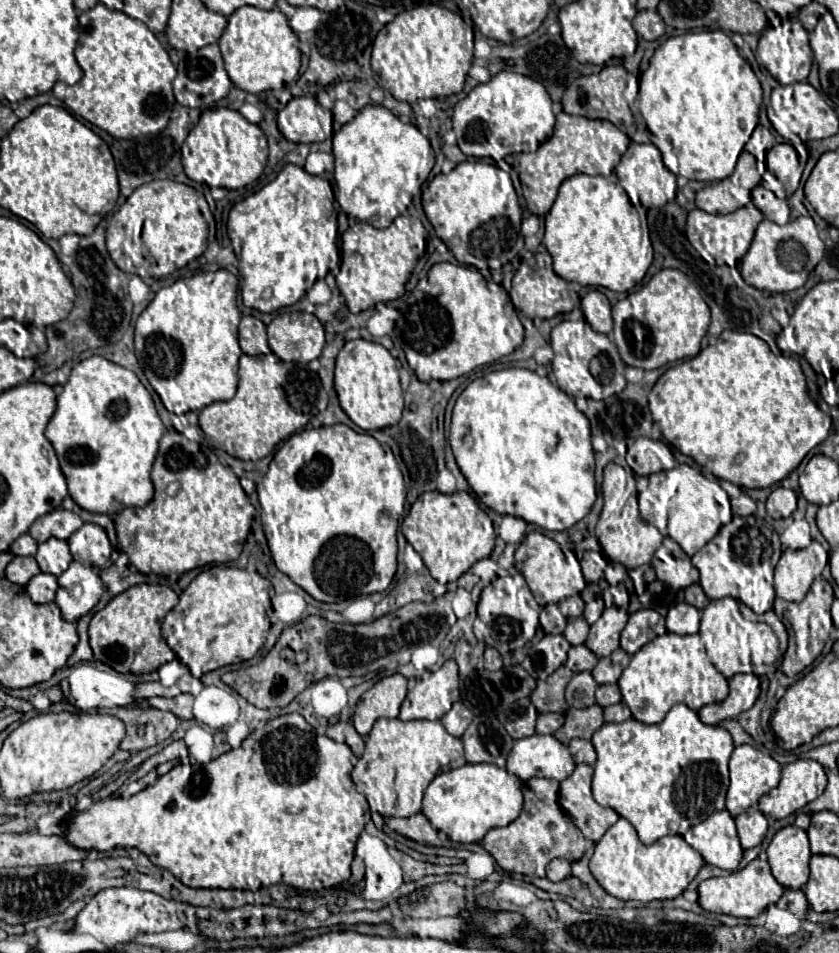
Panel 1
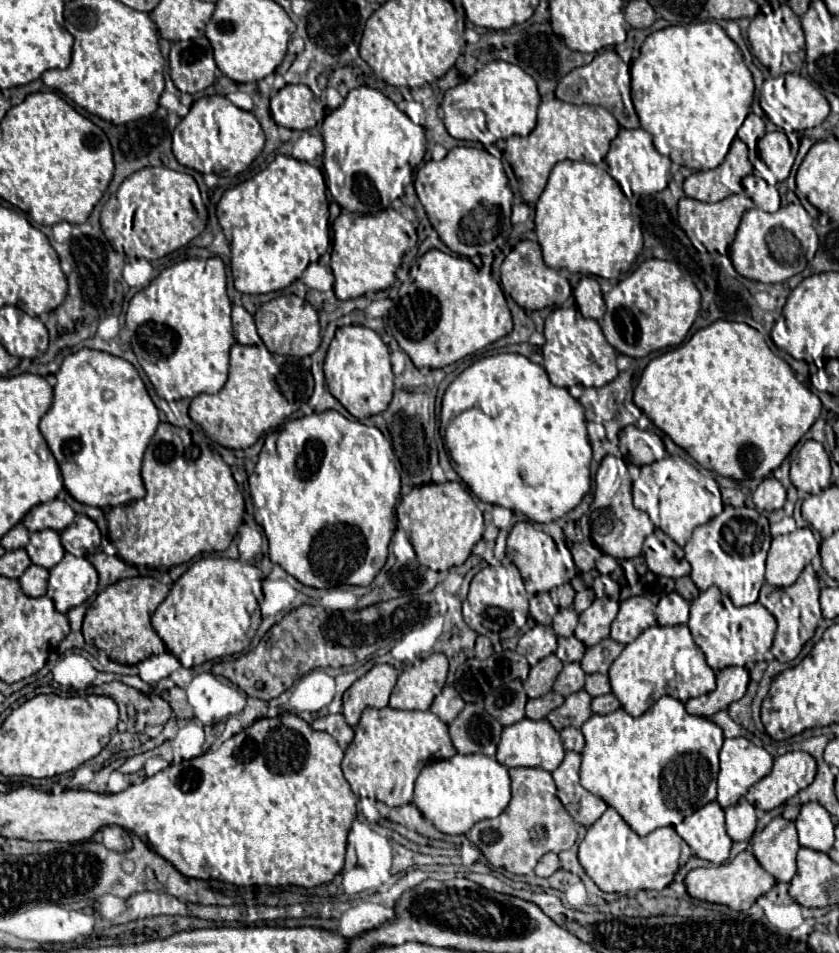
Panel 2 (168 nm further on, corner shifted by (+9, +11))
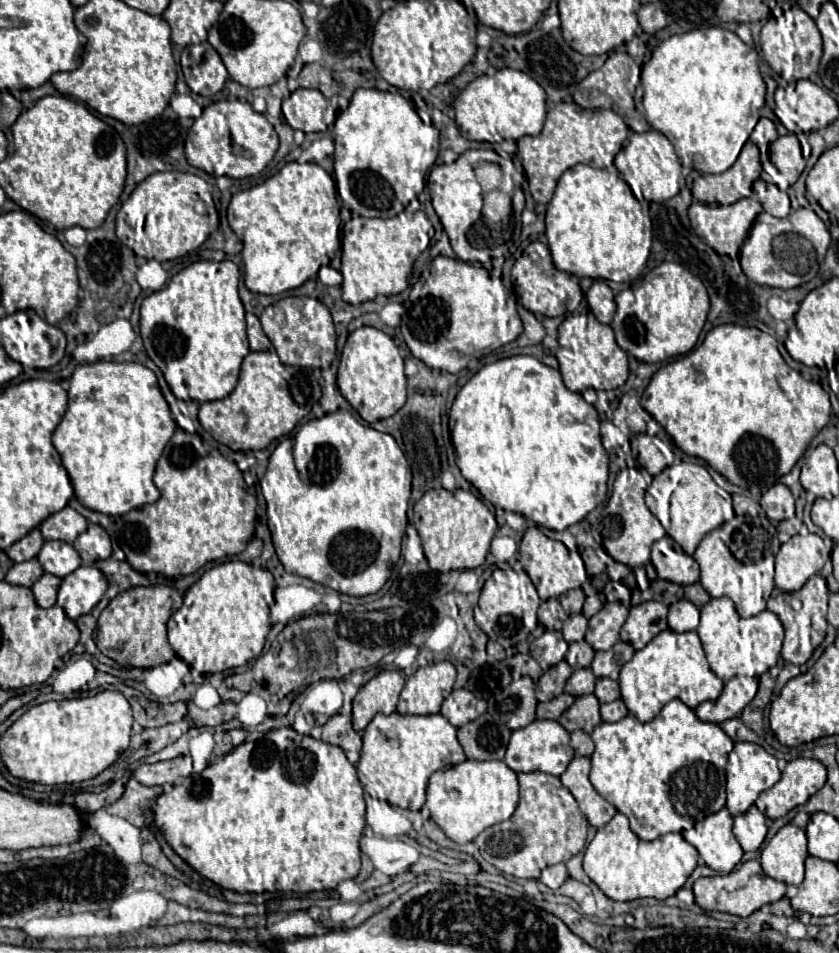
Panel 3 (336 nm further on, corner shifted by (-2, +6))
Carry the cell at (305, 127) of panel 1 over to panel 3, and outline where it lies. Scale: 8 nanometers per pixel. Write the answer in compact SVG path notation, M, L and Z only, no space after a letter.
M296 89L282 103L282 113L292 129L304 133L326 131L337 117L333 109L328 109L329 100L318 89Z

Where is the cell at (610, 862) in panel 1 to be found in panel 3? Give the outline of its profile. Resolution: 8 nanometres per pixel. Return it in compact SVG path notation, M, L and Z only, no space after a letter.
M616 813L604 827L600 827L584 851L586 875L612 901L632 901L642 897L664 901L686 883L696 865L698 851L680 833L668 833L654 841L642 841L630 831L628 819L622 813Z

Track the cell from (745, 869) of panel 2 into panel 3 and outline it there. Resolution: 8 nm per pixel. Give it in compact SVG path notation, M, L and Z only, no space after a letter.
M746 861L738 869L728 875L714 875L714 877L700 877L694 881L694 897L696 905L704 911L724 911L738 917L748 917L758 911L762 905L770 905L786 895L786 885L782 881L770 879L758 861Z

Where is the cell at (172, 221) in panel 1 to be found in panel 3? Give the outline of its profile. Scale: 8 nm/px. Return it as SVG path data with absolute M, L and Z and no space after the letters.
M164 171L146 177L122 203L116 215L116 235L138 257L172 261L198 249L219 226L211 186L192 173Z

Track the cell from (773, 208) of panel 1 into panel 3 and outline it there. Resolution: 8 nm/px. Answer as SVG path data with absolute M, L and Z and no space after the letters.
M758 179L753 184L753 190L758 197L758 201L762 203L764 211L774 215L774 217L786 217L790 213L790 199L788 193L780 191L776 185L770 185L762 179Z

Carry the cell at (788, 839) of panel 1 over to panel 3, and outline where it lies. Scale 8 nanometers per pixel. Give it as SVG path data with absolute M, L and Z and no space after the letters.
M794 823L784 825L762 849L760 865L764 873L786 885L800 885L804 879L804 859L808 857L806 833Z

